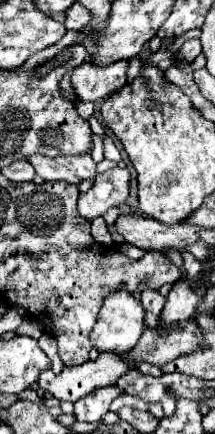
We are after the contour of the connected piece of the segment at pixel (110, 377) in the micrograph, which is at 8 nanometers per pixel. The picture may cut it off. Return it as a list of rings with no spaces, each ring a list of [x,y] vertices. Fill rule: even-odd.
[[[100,353],[96,361],[86,361],[78,367],[64,367],[58,375],[52,371],[42,371],[38,385],[44,393],[50,393],[58,401],[76,403],[94,389],[116,383],[124,371],[128,371],[128,365],[120,355]]]

